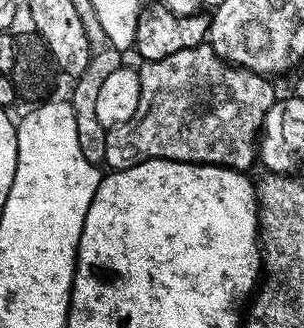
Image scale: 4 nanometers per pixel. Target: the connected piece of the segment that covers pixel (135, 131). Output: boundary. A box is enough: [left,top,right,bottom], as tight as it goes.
[105,44,276,171]

